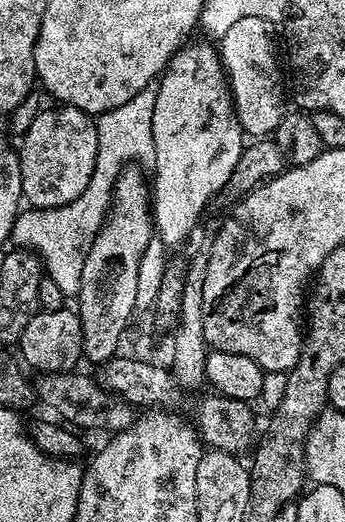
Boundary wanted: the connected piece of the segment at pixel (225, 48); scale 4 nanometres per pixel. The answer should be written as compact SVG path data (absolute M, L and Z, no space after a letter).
M245 16L237 20L237 24L231 25L229 32L225 32L225 36L217 42L219 58L227 71L227 88L235 105L235 115L244 135L255 140L274 135L285 113L285 74L281 69L280 55L279 58L275 55L271 30L272 23L261 20L261 16Z

